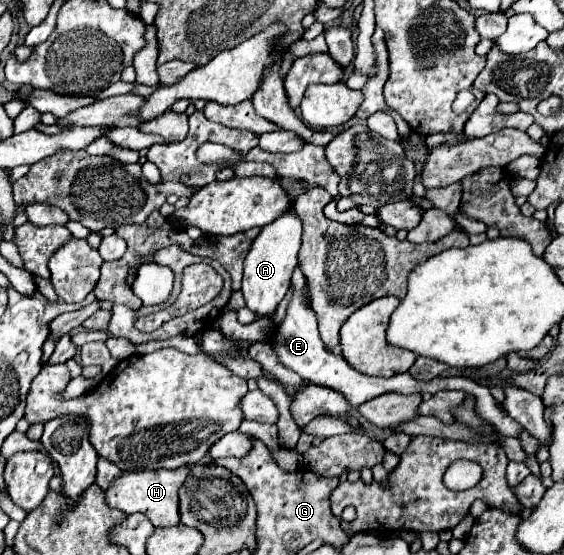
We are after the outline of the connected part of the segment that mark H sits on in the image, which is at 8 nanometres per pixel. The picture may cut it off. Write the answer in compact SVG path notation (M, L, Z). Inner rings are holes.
M187 468L175 470L153 470L153 472L121 472L111 486L105 490L105 502L109 508L121 510L125 514L141 512L145 514L155 528L179 524L179 486L187 478Z

